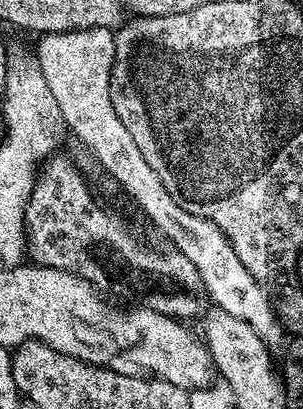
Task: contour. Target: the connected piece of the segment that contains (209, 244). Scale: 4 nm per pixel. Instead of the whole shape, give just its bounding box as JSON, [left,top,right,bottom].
[38,27,285,350]

